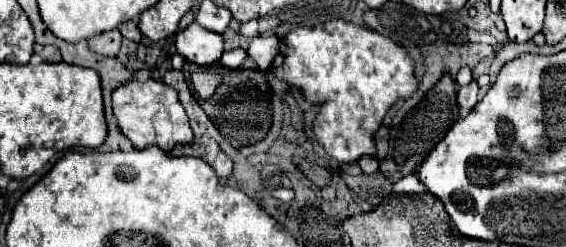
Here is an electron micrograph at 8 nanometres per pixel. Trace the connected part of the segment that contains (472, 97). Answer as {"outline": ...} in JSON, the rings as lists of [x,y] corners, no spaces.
{"outline":[[[475,80],[457,90],[457,104],[459,104],[459,114],[461,116],[469,114],[473,110],[473,106],[477,104],[477,92],[479,92],[479,86],[477,86]]]}

